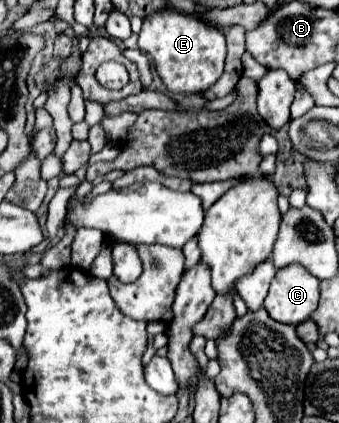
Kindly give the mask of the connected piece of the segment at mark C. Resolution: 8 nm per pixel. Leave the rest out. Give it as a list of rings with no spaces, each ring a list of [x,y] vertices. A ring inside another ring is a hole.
[[[294,263],[276,271],[264,307],[274,321],[298,325],[318,307],[318,297],[318,279]]]

